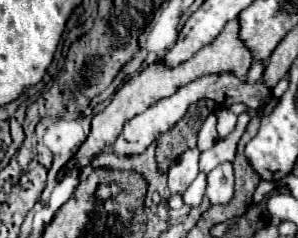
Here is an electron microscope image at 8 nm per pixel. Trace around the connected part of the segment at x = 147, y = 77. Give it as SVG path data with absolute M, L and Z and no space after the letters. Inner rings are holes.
M231 20L231 22L225 24L223 32L221 32L211 44L203 46L193 58L185 60L183 64L179 64L179 66L175 66L175 68L165 68L161 62L155 62L155 64L147 66L141 74L133 76L123 88L117 90L117 94L113 96L113 100L109 102L109 106L107 106L105 110L101 110L99 114L93 116L89 136L87 136L85 142L79 146L79 150L75 152L75 156L63 166L63 170L59 172L57 180L67 178L67 176L71 174L71 170L83 170L83 168L87 168L87 166L91 164L91 160L93 160L103 148L107 148L109 144L113 144L113 142L117 140L117 136L121 134L123 124L125 124L127 120L131 120L133 116L141 114L145 108L153 106L157 100L171 96L173 92L177 92L177 88L185 86L185 84L189 84L189 82L193 82L193 80L197 80L197 78L201 78L201 76L207 76L209 72L233 72L235 76L241 76L241 78L243 78L243 76L247 74L251 62L253 62L253 58L251 58L249 50L247 50L247 48L241 44L241 40L237 38L237 20Z

